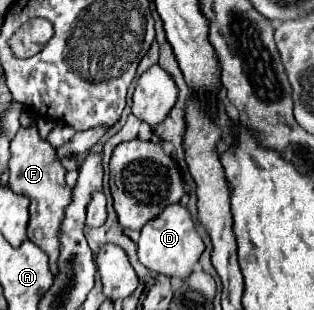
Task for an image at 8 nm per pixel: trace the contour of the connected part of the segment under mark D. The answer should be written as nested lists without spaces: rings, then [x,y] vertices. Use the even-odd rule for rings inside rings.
[[[180,204],[168,206],[158,218],[150,220],[142,232],[140,232],[140,242],[138,242],[138,260],[148,268],[164,276],[178,276],[186,278],[192,274],[194,264],[198,262],[200,254],[204,252],[204,242],[196,232],[196,226],[192,222],[192,216],[188,208]]]

